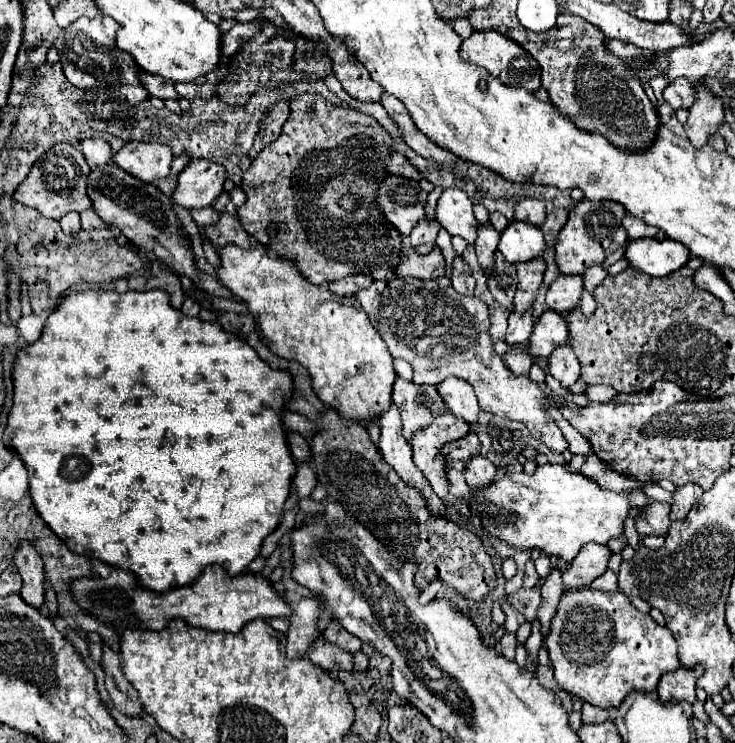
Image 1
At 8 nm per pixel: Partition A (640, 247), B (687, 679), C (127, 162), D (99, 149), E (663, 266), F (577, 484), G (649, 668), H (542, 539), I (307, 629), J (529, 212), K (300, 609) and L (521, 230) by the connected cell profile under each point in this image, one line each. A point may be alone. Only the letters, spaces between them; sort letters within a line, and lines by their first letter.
A E
B
C
D
F H
G
I K
J
L

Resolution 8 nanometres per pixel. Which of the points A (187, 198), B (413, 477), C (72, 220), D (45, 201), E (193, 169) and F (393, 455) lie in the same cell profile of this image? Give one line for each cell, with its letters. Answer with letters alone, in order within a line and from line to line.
A E
B F
C
D

